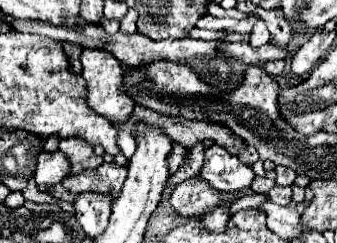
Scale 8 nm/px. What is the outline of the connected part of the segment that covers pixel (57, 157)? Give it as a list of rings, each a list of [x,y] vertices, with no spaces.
[[[41,152],[37,160],[37,172],[35,172],[35,182],[37,186],[45,184],[57,184],[61,182],[69,172],[69,162],[65,156],[57,152]]]

